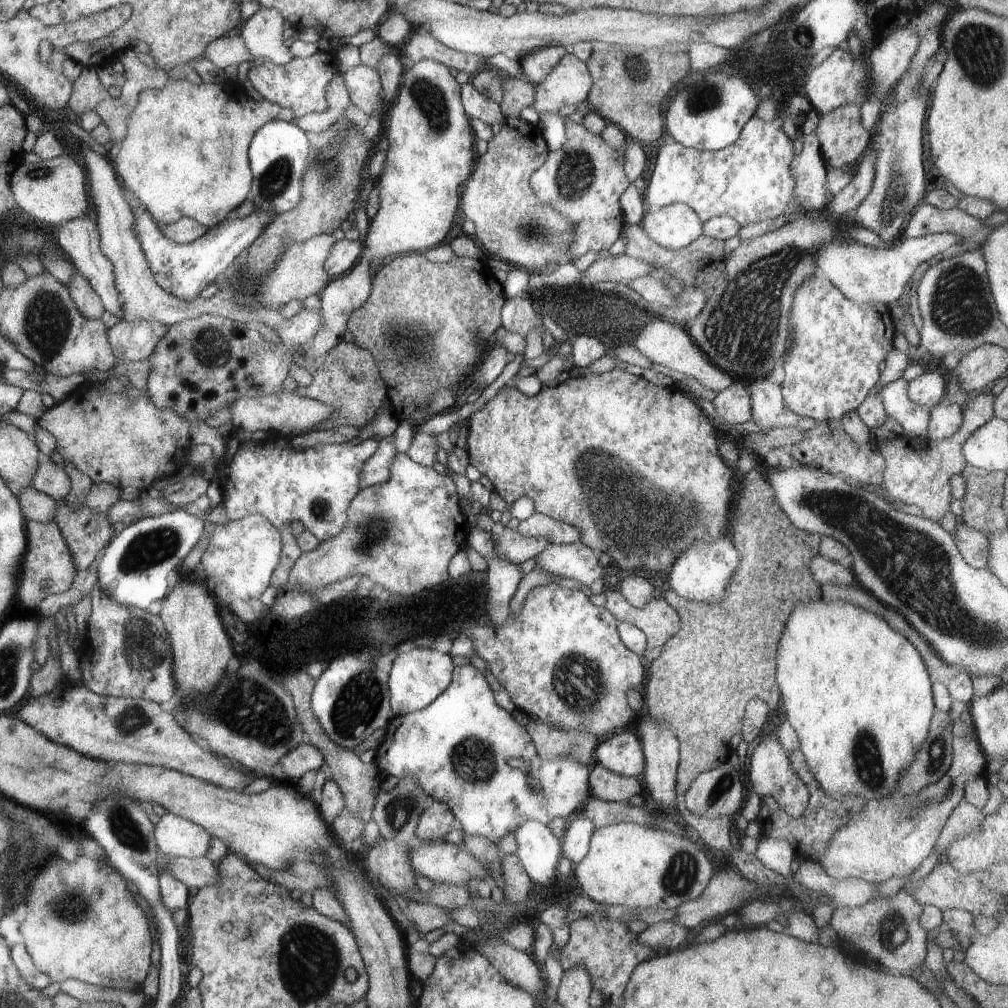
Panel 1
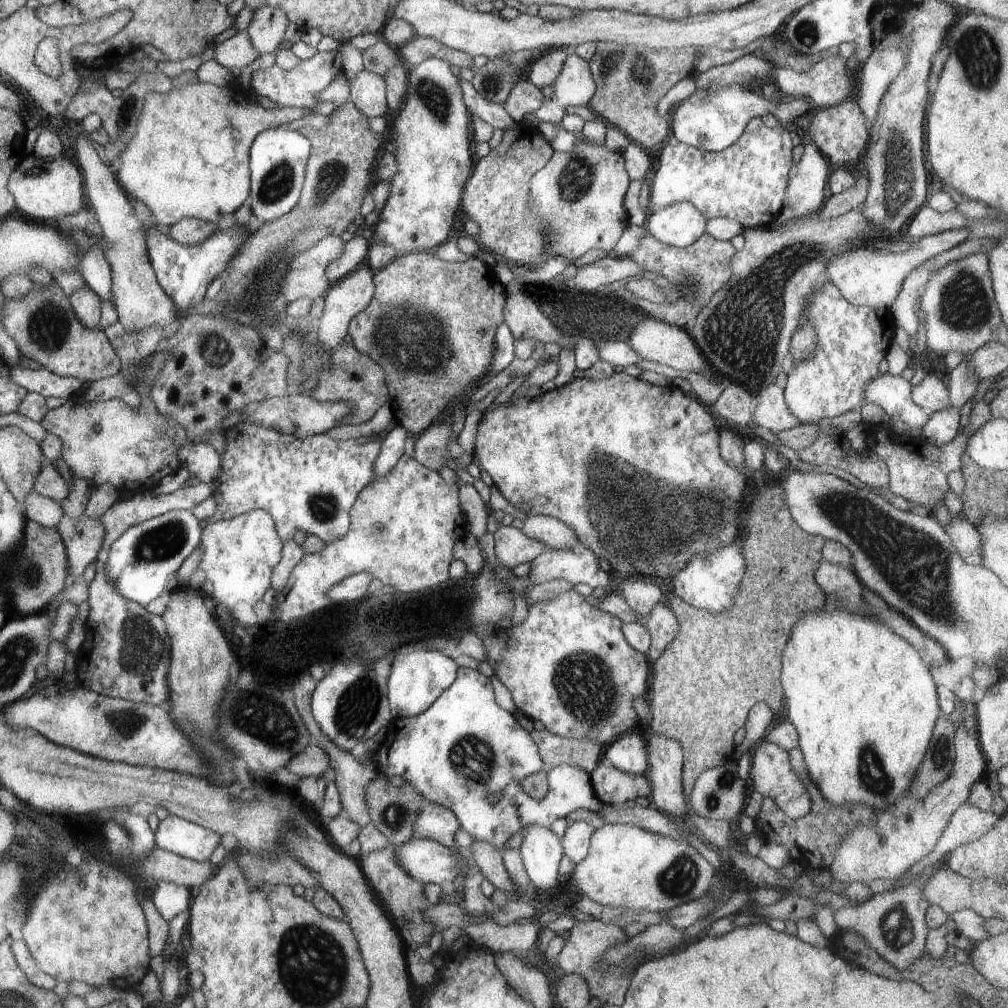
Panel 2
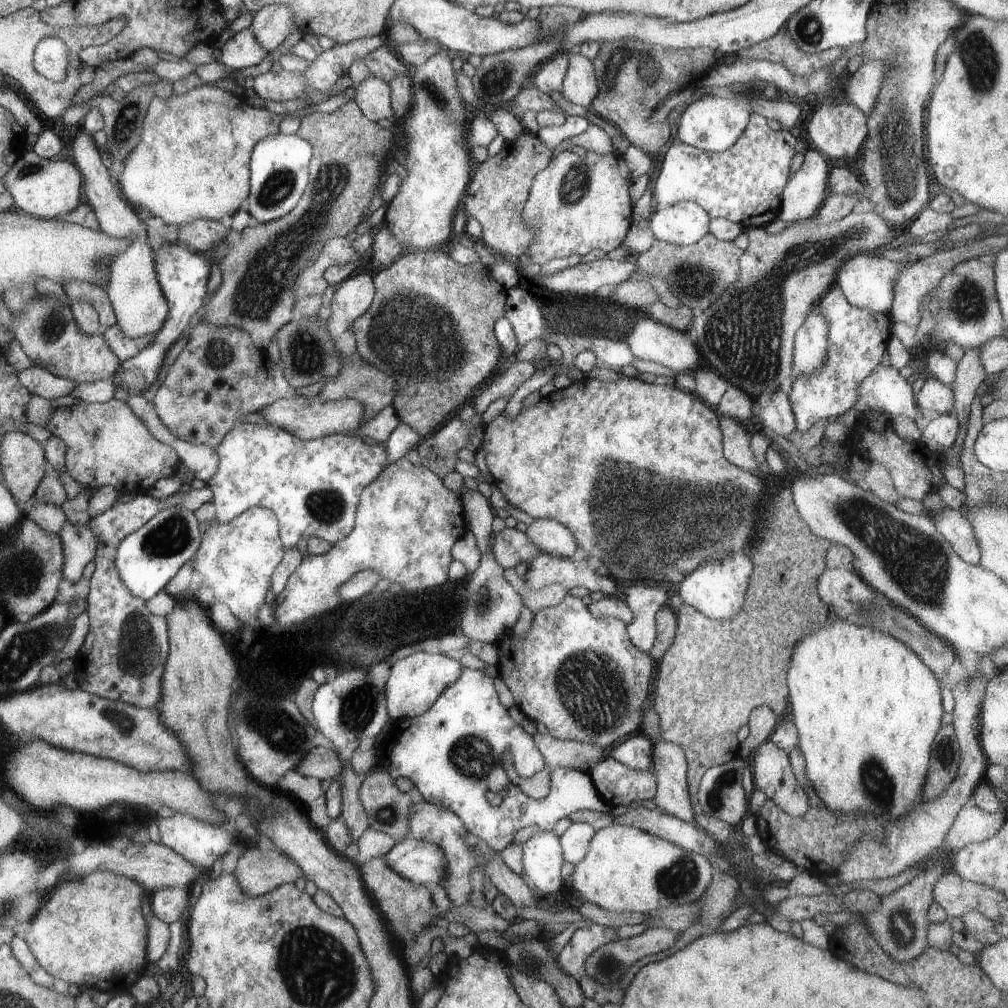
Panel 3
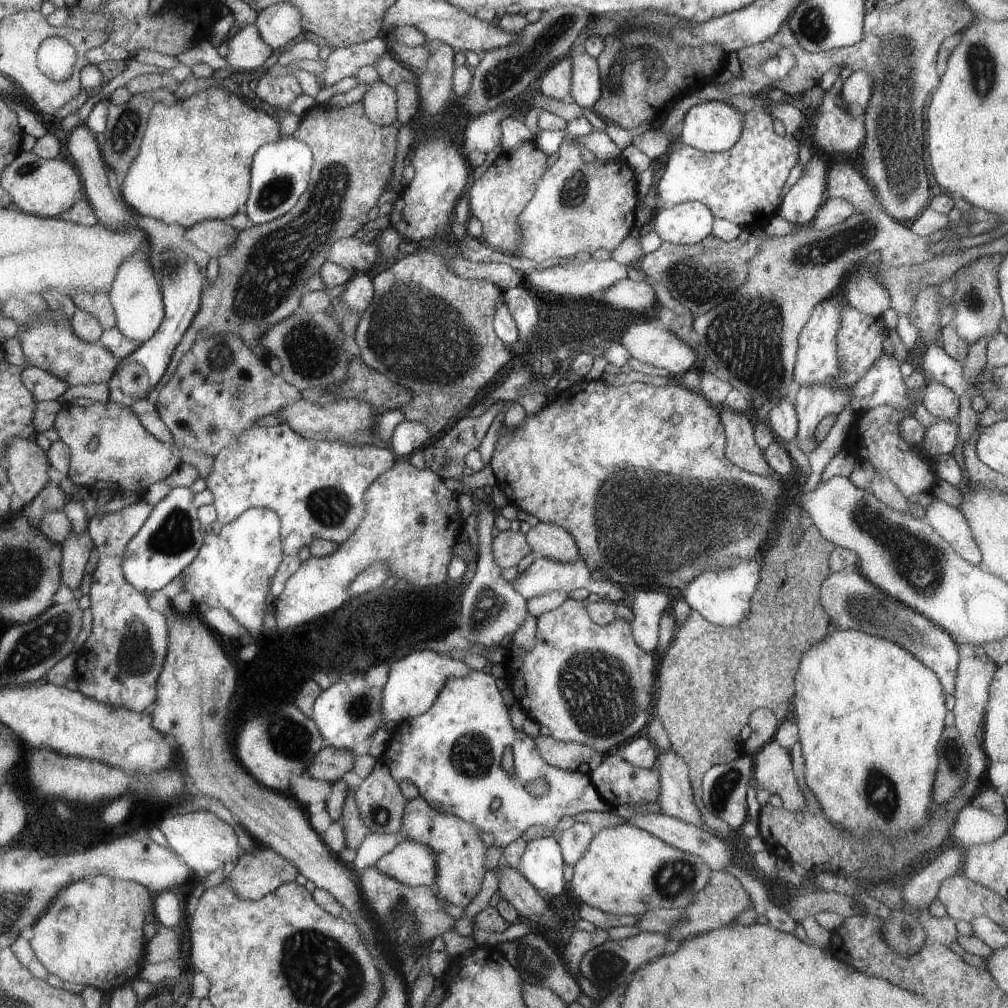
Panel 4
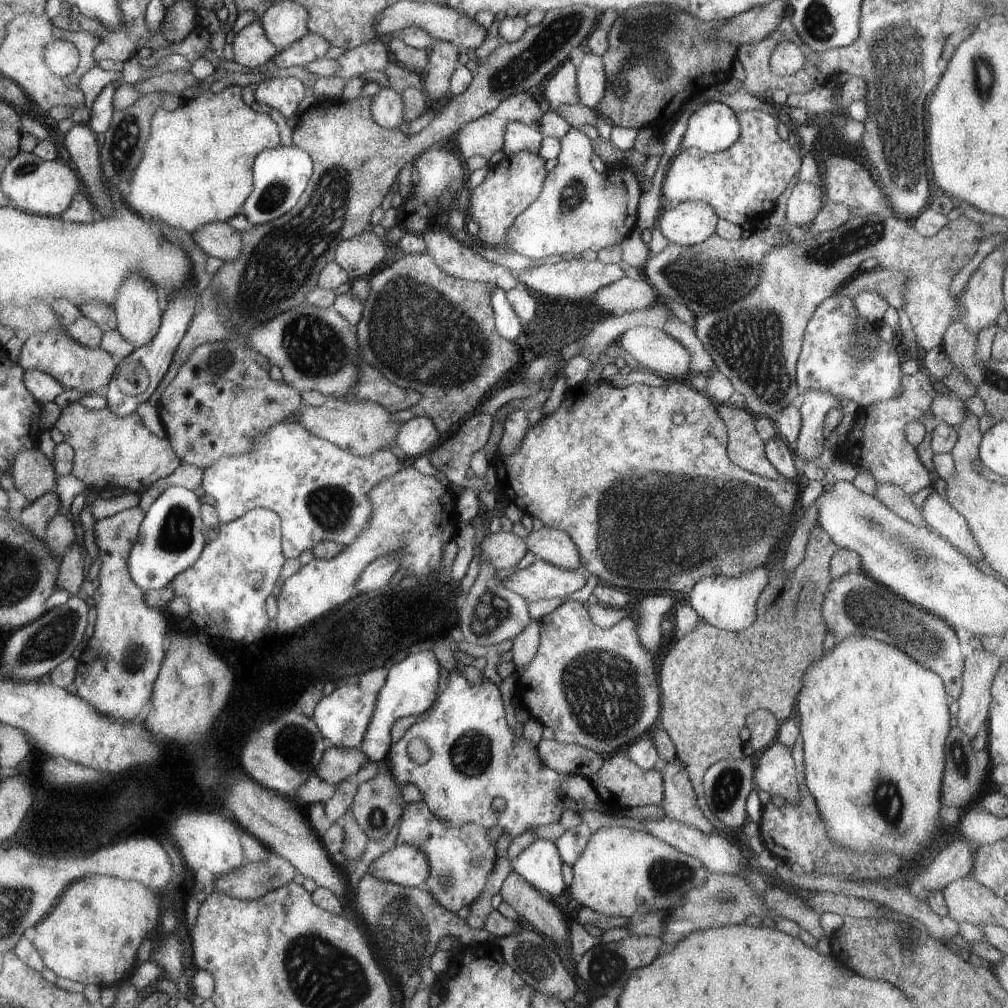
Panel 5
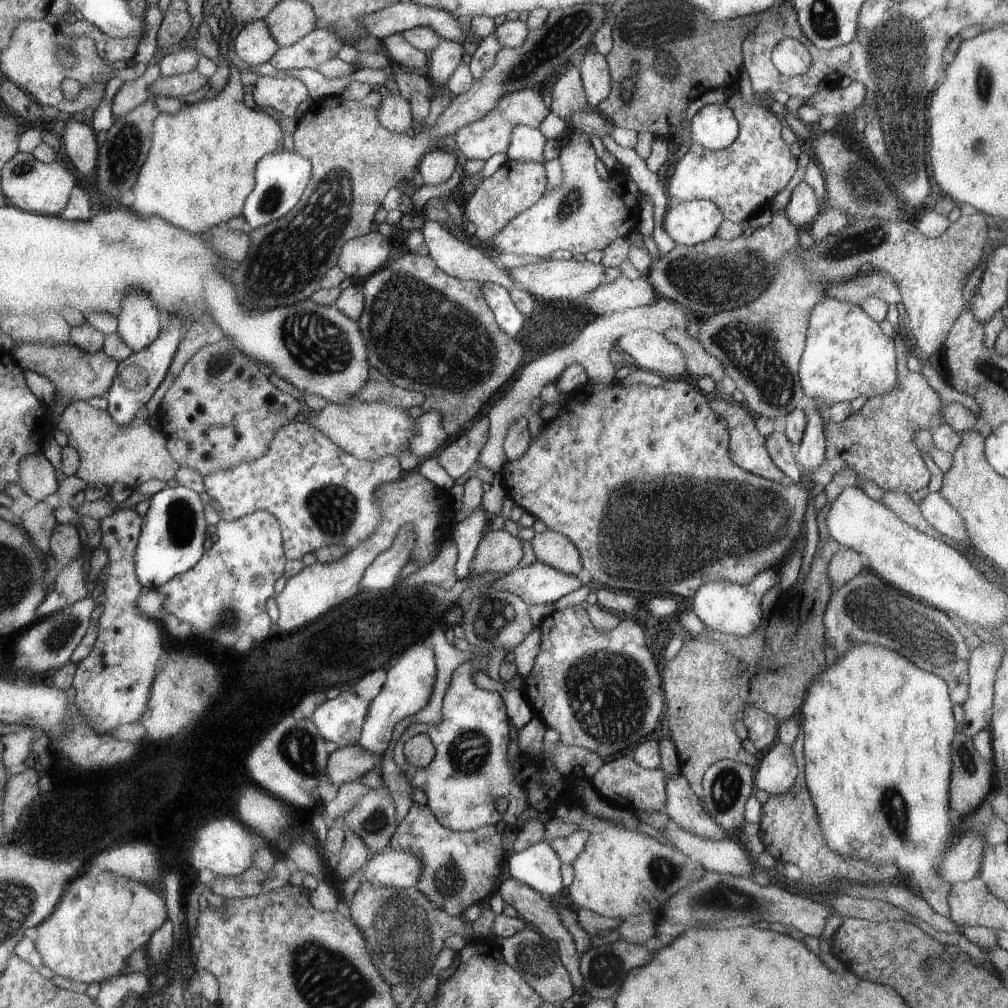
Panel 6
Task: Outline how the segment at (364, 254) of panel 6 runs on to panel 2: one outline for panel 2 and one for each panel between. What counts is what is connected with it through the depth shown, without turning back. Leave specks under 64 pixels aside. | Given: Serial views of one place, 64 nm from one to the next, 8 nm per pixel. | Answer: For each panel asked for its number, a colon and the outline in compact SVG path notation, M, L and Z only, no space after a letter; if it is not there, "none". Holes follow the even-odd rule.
2: M327 236L307 252L299 254L295 262L291 262L291 270L287 270L285 278L281 280L281 302L289 304L301 298L315 300L325 296L329 290L325 270L343 254L343 246L345 242L337 236Z
3: M329 238L327 244L323 246L321 254L317 256L315 262L311 262L303 274L295 280L295 296L307 298L307 296L321 296L325 288L329 286L323 278L323 272L329 266L345 266L353 264L355 268L361 264L363 258L359 258L359 252L355 250L355 244L347 238Z
4: M345 238L335 240L329 252L329 260L333 264L339 264L343 270L347 270L353 276L357 272L367 272L371 264L379 258L379 246L375 242L365 242L363 238Z
5: M367 232L339 242L335 250L335 264L347 272L349 282L355 282L359 276L367 276L373 266L377 268L377 264L383 262L385 254L385 244L373 232Z

